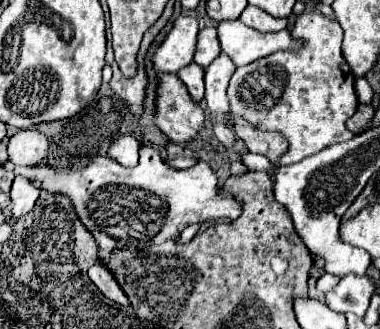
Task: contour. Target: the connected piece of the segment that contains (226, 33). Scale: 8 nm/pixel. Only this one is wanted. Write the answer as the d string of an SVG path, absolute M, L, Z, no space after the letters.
M226 20L218 24L218 40L222 50L230 56L236 66L250 64L268 54L280 50L300 50L304 48L304 40L292 38L290 30L282 32L258 32L240 20Z

